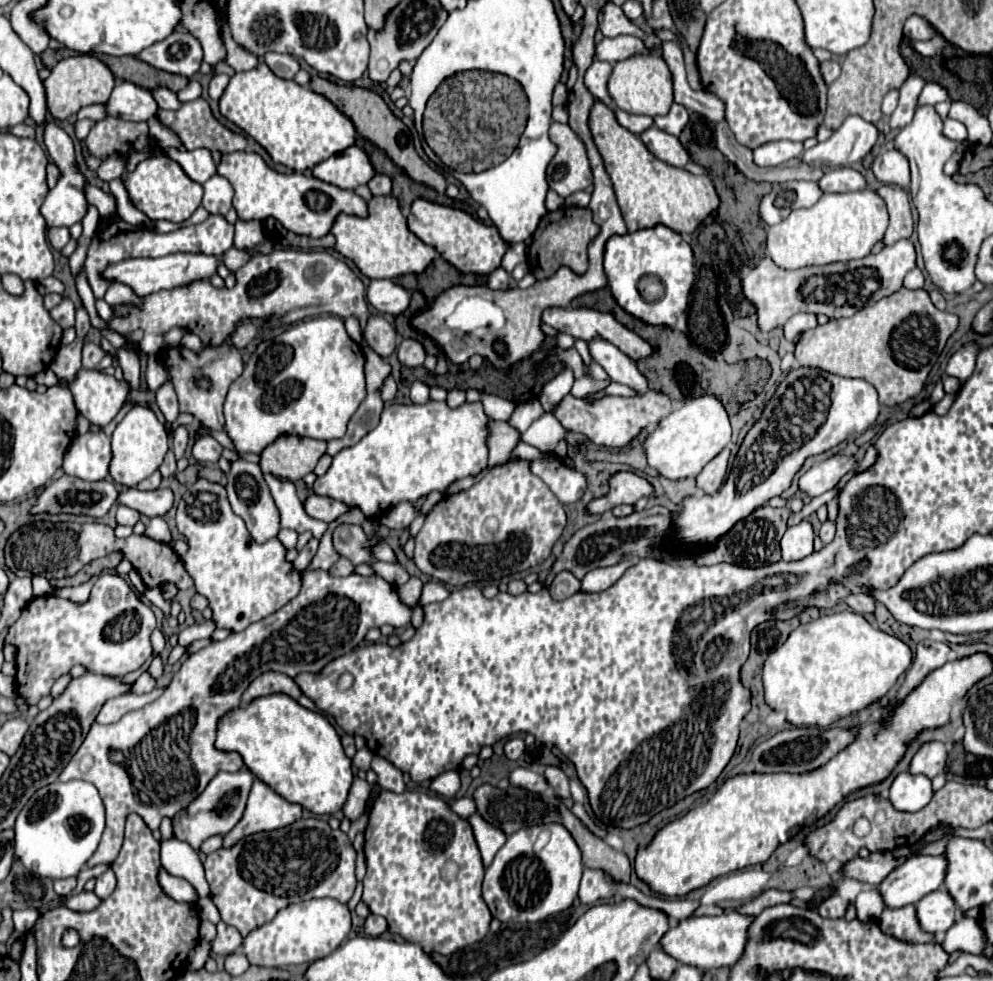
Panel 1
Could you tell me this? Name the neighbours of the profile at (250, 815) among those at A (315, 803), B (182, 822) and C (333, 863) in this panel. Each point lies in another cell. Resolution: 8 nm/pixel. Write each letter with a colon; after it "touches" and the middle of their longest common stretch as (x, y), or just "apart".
A: touches (278, 793)
B: touches (244, 808)
C: touches (262, 831)

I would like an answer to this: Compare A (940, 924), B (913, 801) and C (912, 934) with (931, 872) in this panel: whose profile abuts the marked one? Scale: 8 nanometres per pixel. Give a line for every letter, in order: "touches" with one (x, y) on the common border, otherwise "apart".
A: touches (928, 893)
B: apart
C: touches (899, 907)

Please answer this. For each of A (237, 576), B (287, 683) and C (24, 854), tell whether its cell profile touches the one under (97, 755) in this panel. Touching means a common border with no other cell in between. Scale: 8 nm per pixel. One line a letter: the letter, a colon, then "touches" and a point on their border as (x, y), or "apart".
A: touches (274, 611)
B: touches (260, 675)
C: touches (101, 801)

